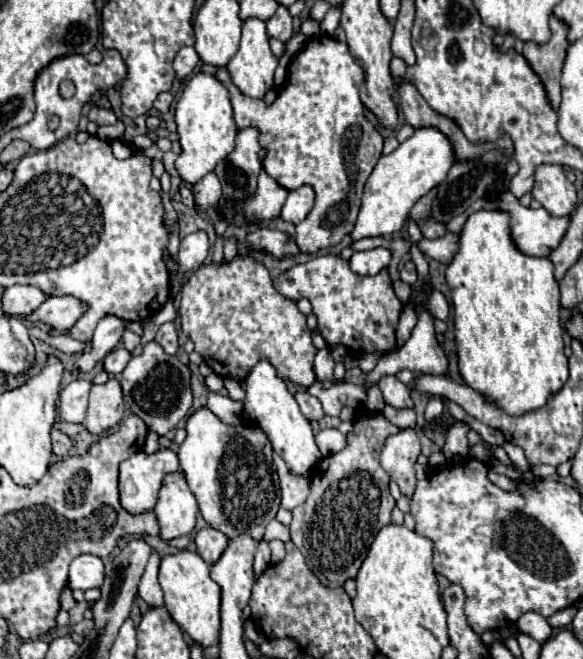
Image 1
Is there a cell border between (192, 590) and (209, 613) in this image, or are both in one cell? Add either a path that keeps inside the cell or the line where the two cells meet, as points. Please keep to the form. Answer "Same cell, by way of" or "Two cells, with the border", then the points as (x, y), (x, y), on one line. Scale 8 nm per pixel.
Same cell, by way of (202, 602)

